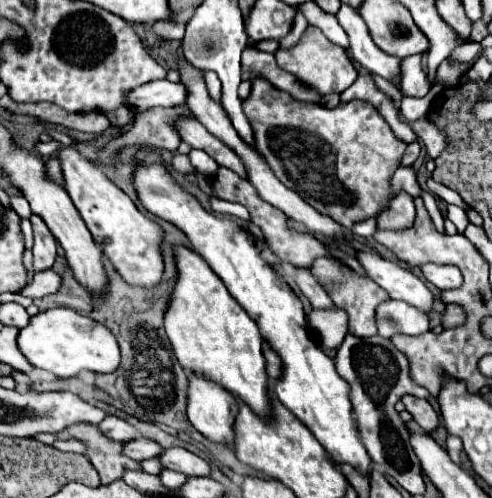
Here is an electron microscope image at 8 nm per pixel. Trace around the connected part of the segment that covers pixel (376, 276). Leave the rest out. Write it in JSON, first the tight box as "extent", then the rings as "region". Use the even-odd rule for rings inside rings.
{"extent":[355,252,433,314],"region":[[[357,252],[355,258],[363,266],[365,274],[383,290],[387,290],[393,300],[403,300],[425,314],[431,312],[433,294],[411,270],[397,266],[395,262],[383,260],[373,252]]]}

